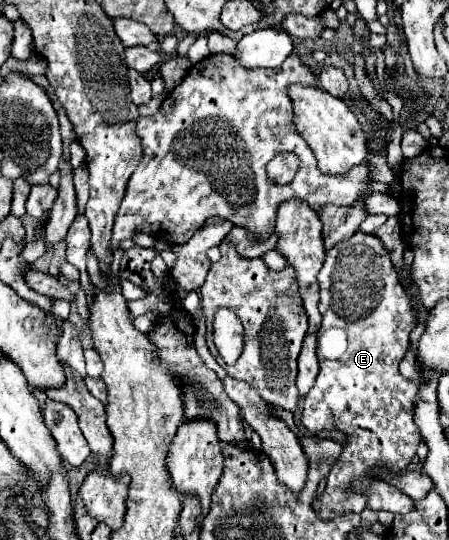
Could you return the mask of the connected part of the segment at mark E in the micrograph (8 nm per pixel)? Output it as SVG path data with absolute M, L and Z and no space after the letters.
M357 230L349 240L343 240L339 244L335 244L333 248L327 250L327 256L325 256L325 264L323 268L319 270L319 276L317 276L317 282L319 282L319 288L321 288L321 300L319 300L319 312L323 314L323 322L321 322L321 328L317 332L317 358L319 358L319 376L313 384L313 388L309 390L309 394L303 398L303 426L311 432L321 432L321 430L341 430L349 436L349 440L343 444L343 454L339 456L339 460L333 464L329 476L327 476L327 488L323 492L323 498L321 500L313 500L313 508L319 512L319 516L323 518L331 518L331 516L337 516L337 514L347 514L347 512L361 512L365 508L365 500L363 496L347 496L347 484L351 484L351 480L357 480L357 478L365 478L367 472L375 466L375 464L387 464L389 468L393 468L393 472L403 472L409 464L411 464L411 456L415 454L417 450L417 444L419 444L419 428L415 424L415 398L417 398L417 392L419 392L419 386L417 382L413 380L407 380L399 374L399 362L403 360L407 348L409 348L409 334L411 330L419 324L417 320L417 314L413 312L413 300L409 298L409 294L403 290L401 282L399 282L399 274L395 272L391 260L389 260L389 252L383 248L381 240L377 240L375 234L365 234L361 230Z

